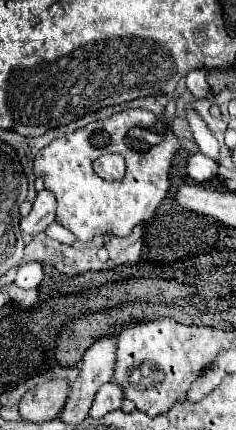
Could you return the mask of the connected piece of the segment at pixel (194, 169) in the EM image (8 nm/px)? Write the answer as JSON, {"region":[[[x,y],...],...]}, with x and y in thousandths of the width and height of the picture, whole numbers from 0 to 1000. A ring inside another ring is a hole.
{"region":[[[831,353],[822,363],[805,363],[805,372],[797,372],[797,409],[814,419],[873,423],[898,409],[915,409],[915,400],[924,400],[924,386],[890,367],[873,367],[856,353]]]}

